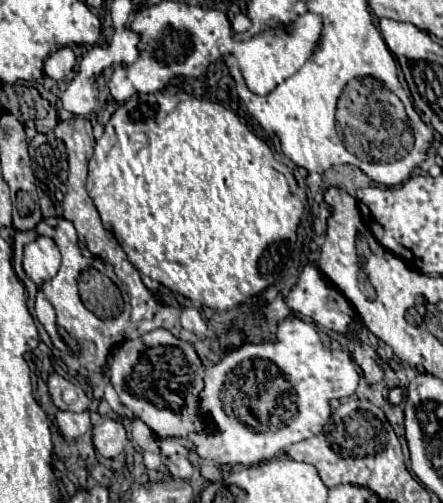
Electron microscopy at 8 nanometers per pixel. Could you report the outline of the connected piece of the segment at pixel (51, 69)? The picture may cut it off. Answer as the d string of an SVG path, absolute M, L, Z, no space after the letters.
M70 46L60 47L56 51L50 53L50 57L44 63L44 71L48 77L52 79L64 79L72 69L74 69L77 62L77 57Z

